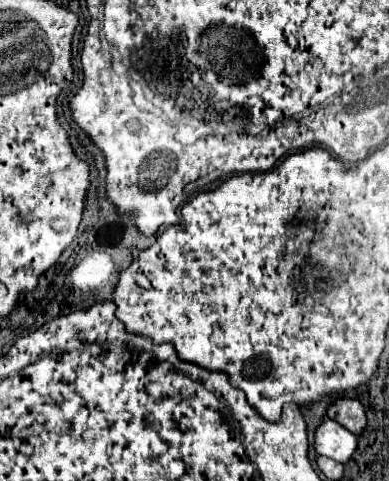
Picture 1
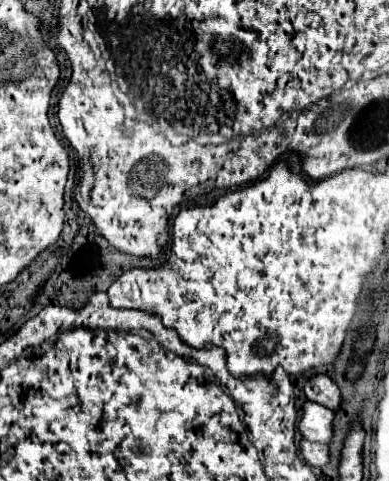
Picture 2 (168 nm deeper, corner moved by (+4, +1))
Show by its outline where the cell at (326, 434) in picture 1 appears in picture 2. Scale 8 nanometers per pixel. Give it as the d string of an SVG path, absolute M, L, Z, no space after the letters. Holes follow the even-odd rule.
M307 400L303 404L303 416L299 420L299 432L311 442L329 444L333 436L333 410Z

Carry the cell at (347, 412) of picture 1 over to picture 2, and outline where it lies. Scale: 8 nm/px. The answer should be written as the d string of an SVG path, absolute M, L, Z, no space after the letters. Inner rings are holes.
M315 374L305 382L305 396L309 400L315 400L331 410L337 410L341 406L341 394L335 382L325 374Z

